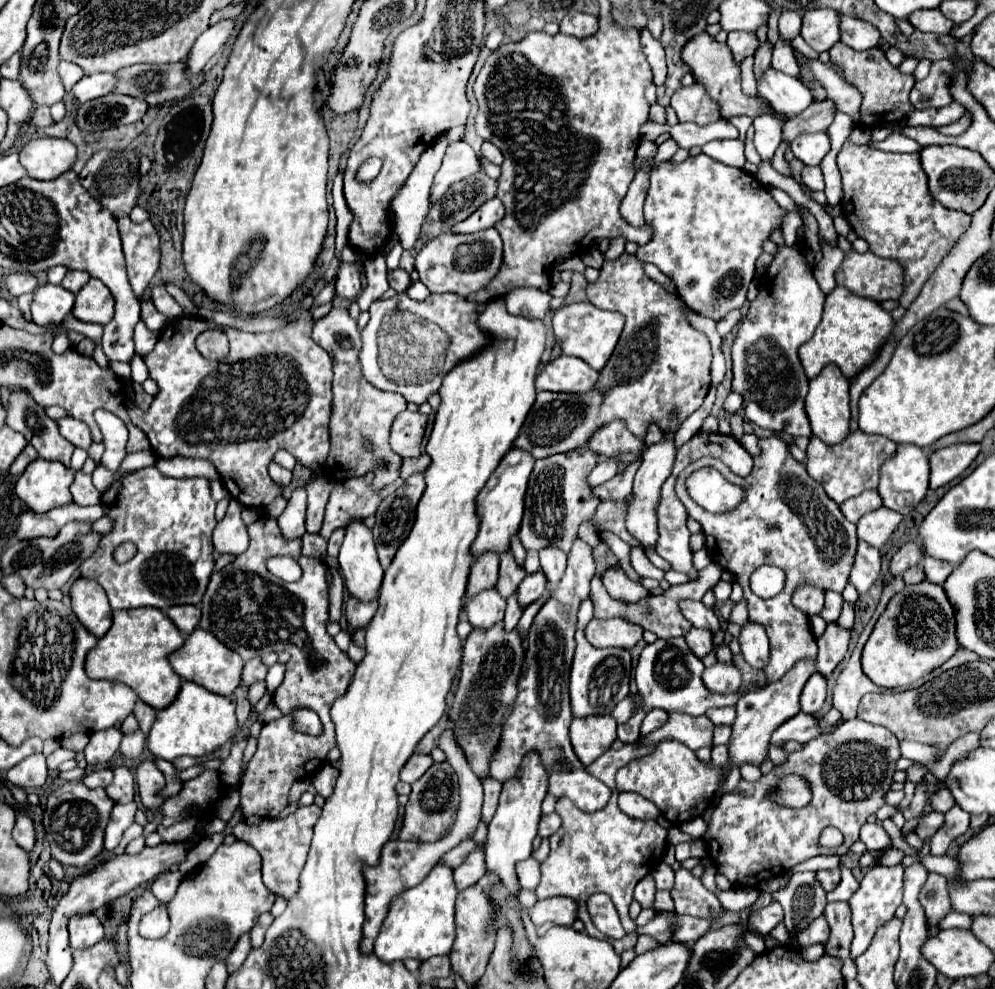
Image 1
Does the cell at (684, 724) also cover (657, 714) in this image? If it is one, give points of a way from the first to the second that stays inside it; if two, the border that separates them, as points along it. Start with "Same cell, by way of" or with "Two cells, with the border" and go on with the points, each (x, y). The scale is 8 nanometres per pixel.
Two cells, with the border (640, 738), (643, 738), (643, 736), (647, 736), (647, 734), (650, 734), (651, 732), (654, 732), (655, 730), (663, 727), (669, 719), (669, 713)

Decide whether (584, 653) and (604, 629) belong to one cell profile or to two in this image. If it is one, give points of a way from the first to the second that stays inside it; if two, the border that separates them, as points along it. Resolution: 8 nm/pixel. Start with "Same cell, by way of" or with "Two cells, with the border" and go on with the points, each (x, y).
Two cells, with the border (595, 617), (589, 622), (589, 624), (587, 624), (585, 628), (585, 636), (592, 645), (595, 645), (597, 648), (626, 648), (630, 651)

